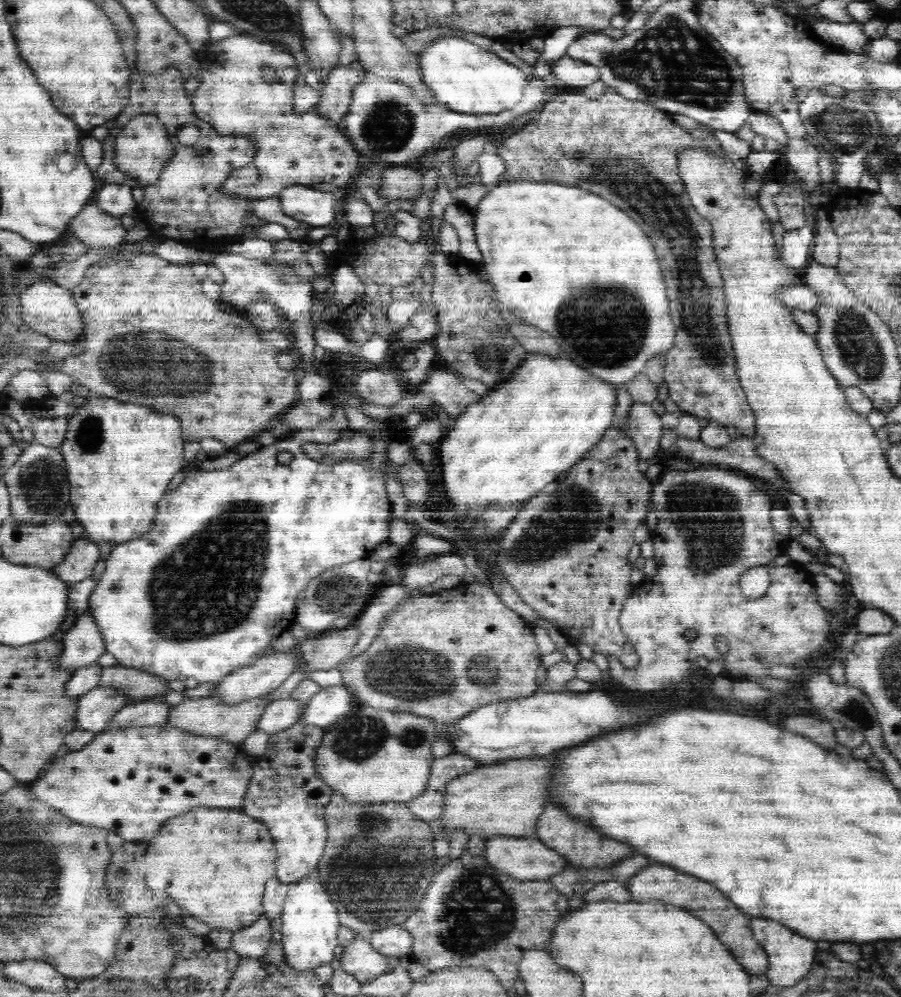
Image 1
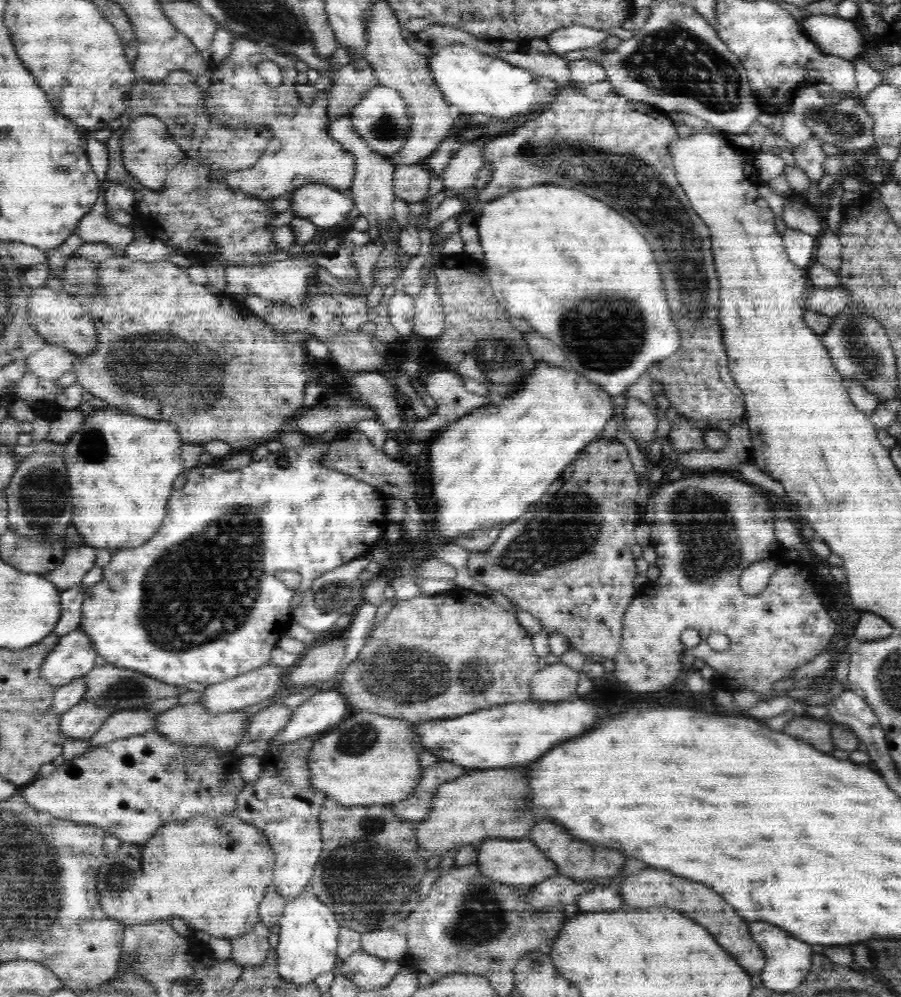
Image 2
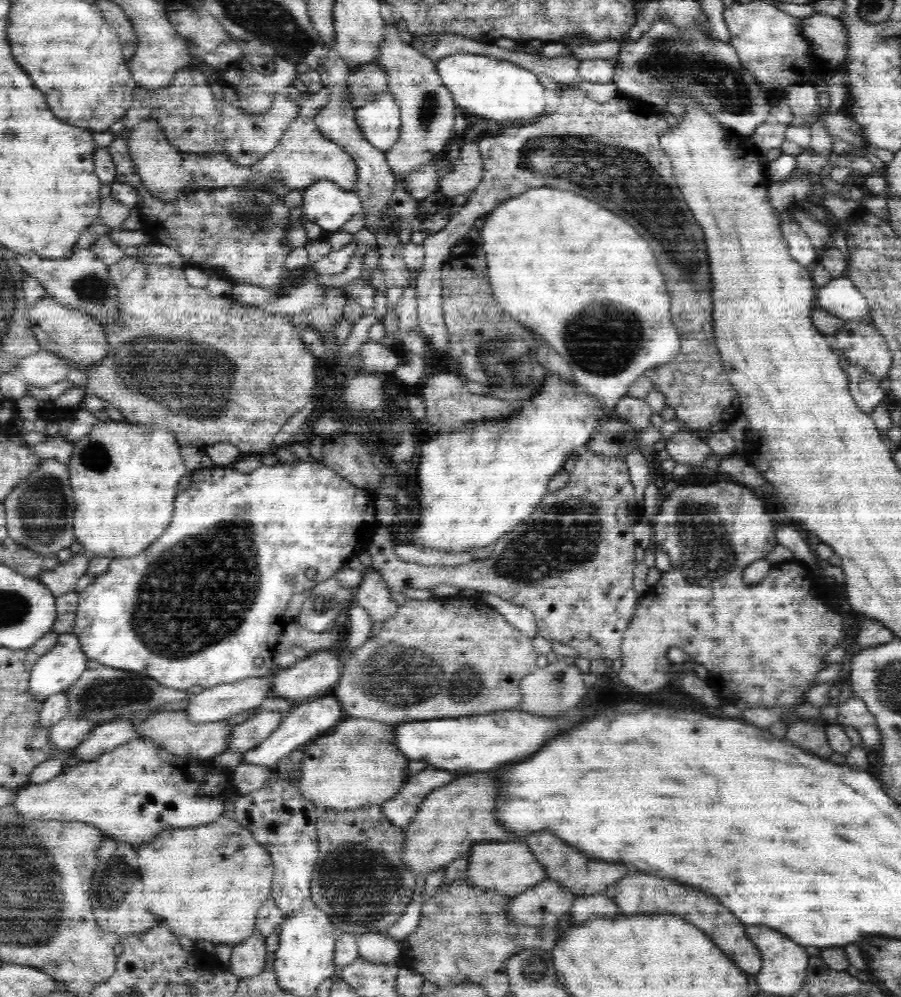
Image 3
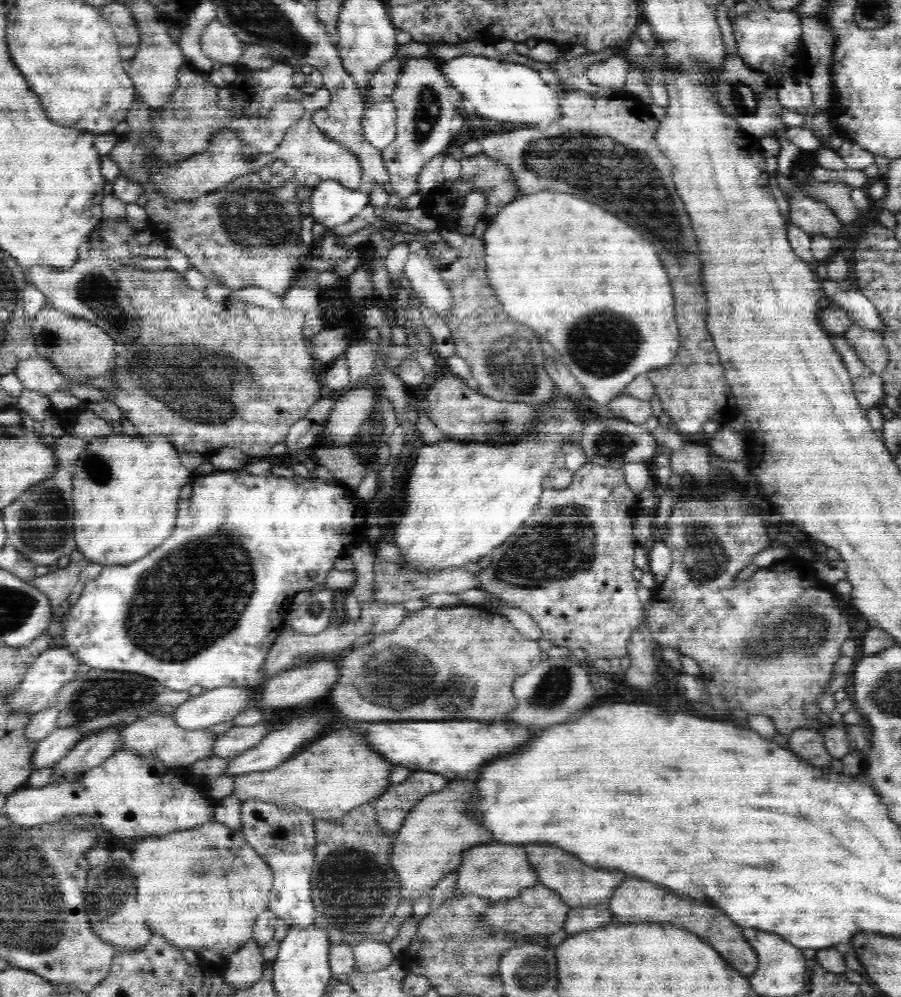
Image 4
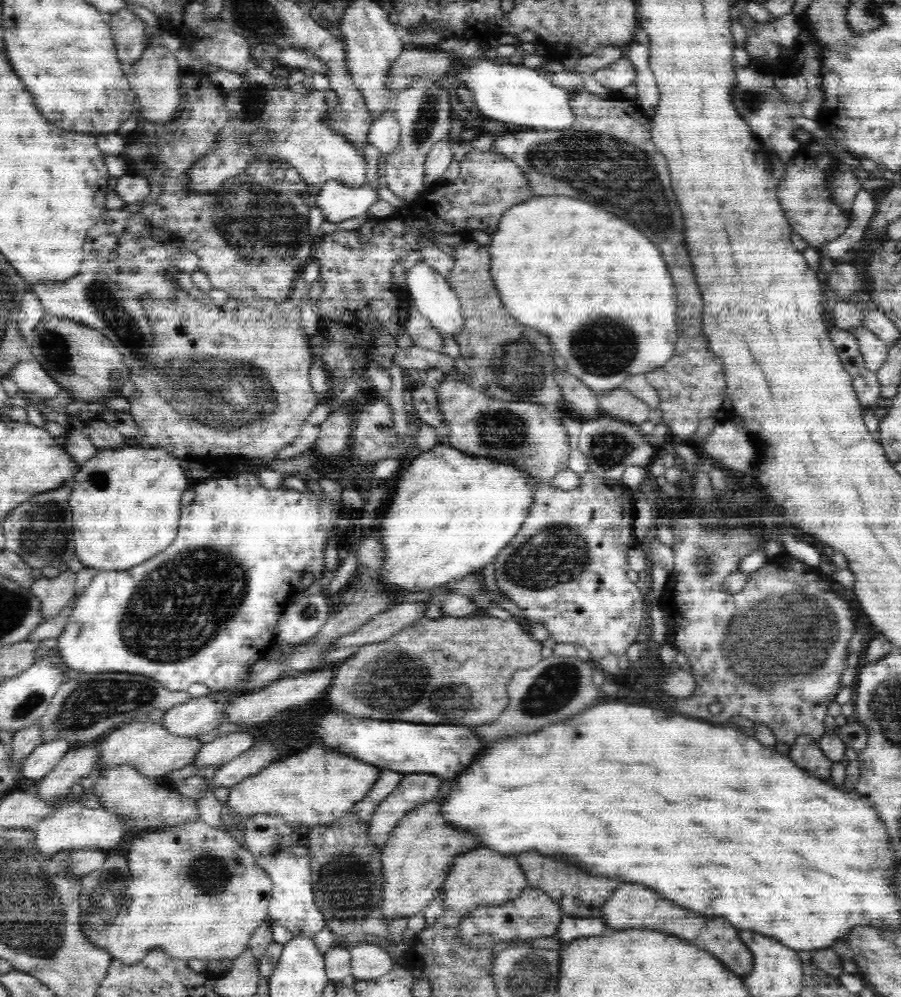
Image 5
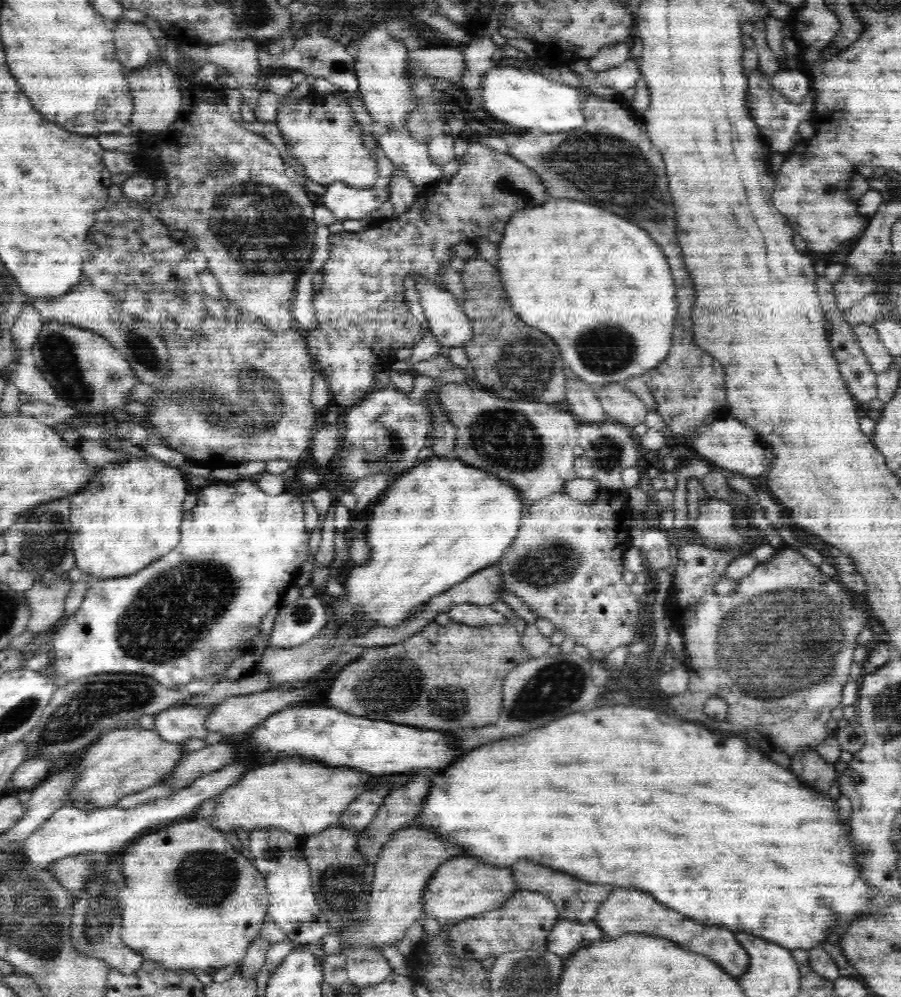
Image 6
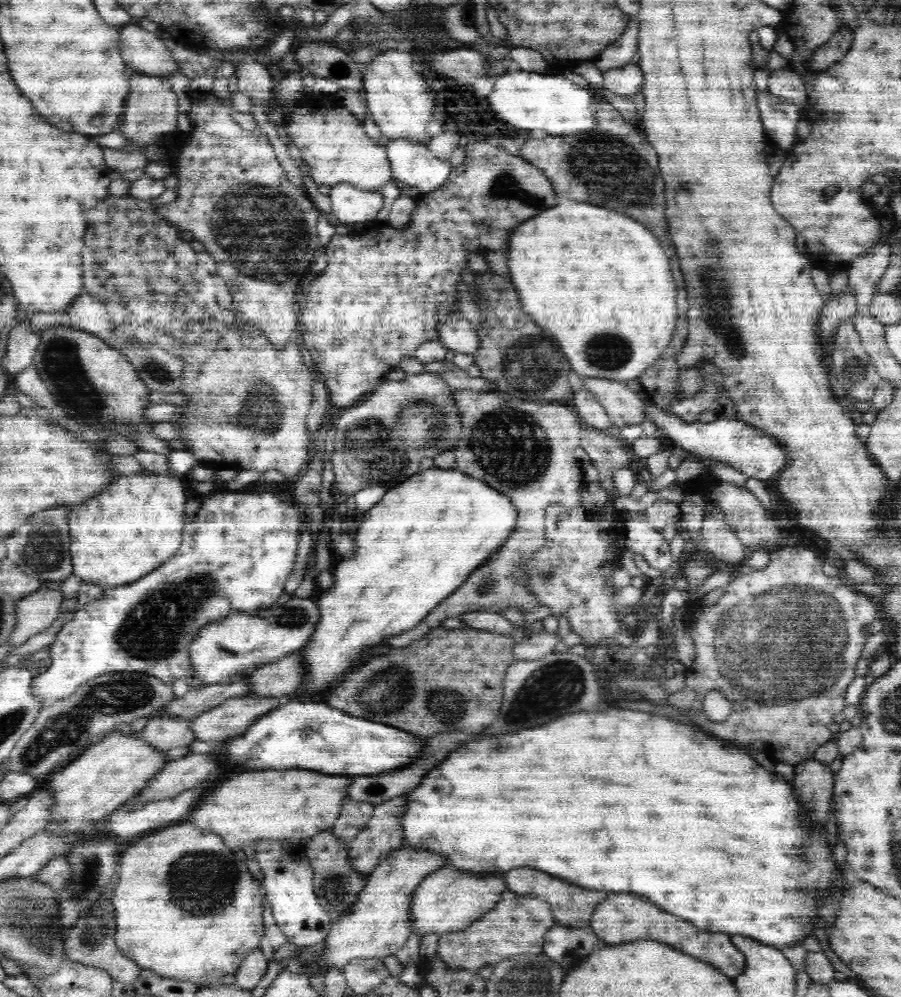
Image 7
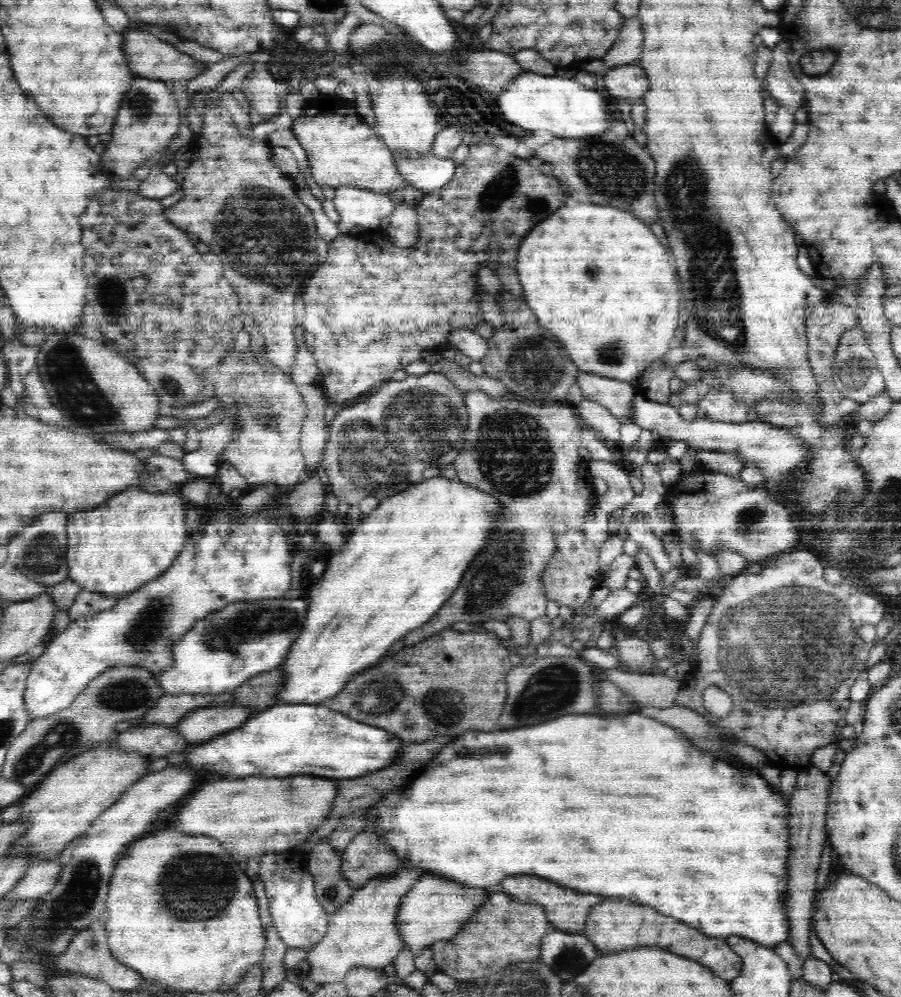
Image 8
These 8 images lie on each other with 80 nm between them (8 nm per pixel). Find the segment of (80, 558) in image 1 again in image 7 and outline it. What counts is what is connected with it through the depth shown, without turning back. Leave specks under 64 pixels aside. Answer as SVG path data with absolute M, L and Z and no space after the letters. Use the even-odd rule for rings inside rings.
M44 584L36 592L19 599L15 604L18 624L15 626L16 630L6 640L6 647L9 645L19 647L32 636L46 630L58 618L63 600L60 588L48 589Z

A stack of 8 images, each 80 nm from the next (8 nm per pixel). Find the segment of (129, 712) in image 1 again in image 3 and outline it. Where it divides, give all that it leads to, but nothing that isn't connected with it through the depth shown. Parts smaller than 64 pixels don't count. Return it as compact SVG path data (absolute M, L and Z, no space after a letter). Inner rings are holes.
M118 718L101 723L74 749L73 755L78 762L95 760L101 753L134 739L136 725L134 720Z

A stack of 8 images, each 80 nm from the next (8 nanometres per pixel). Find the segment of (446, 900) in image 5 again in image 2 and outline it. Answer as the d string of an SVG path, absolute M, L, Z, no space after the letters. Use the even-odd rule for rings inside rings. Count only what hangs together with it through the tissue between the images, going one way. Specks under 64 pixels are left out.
M528 838L522 839L486 839L477 847L477 859L479 860L482 873L510 885L534 886L551 876L558 874L558 869L554 861L550 859Z

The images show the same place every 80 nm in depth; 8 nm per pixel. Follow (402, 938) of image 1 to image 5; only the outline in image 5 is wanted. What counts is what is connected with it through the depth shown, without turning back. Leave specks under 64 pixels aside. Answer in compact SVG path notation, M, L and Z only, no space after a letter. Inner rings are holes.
M360 943L351 951L351 976L358 980L375 980L392 970L392 961L386 949L373 943Z

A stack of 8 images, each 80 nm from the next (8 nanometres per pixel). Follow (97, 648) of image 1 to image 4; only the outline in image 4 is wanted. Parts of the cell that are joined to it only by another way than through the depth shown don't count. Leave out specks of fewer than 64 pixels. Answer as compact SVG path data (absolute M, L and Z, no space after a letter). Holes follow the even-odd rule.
M64 646L50 648L40 653L30 665L27 674L24 675L22 682L20 682L20 688L8 698L8 709L16 711L16 713L18 711L31 711L33 716L38 714L40 710L48 708L54 700L55 693L75 679L79 665L78 657L70 651L70 648L66 649Z

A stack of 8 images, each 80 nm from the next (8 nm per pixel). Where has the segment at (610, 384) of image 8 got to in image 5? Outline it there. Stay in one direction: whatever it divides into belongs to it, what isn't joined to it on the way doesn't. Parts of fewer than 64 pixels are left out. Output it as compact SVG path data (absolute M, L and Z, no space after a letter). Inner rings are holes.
M615 388L614 391L598 394L597 397L604 415L634 425L642 424L648 420L651 408L628 391Z

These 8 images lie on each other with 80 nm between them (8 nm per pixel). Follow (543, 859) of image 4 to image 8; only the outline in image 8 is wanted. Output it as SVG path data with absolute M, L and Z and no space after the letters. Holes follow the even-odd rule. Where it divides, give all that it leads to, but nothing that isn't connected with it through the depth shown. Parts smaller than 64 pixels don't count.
M510 876L497 887L500 892L507 893L516 901L530 901L542 905L546 909L547 919L550 921L551 929L564 929L570 933L580 933L586 926L586 918L592 910L592 906L600 904L600 896L596 894L580 894L562 886L556 886L544 878L538 876Z

